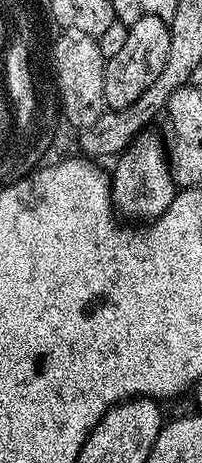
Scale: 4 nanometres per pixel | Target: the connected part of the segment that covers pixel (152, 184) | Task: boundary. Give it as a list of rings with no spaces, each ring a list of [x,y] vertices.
[[[142,132],[124,150],[119,167],[112,172],[111,189],[114,208],[122,215],[152,221],[161,216],[171,205],[177,186],[169,165],[167,145],[160,137]]]

